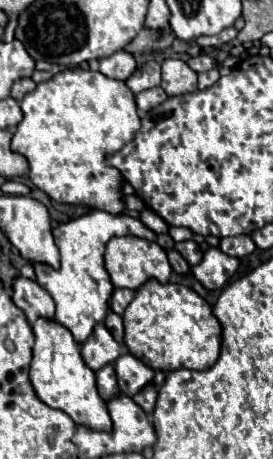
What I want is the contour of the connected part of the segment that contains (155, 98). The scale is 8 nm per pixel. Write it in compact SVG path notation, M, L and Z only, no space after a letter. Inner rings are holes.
M159 86L155 88L148 88L148 90L144 90L144 92L140 92L140 94L136 94L136 106L140 108L140 110L152 110L154 106L158 106L160 102L164 102L168 96L166 96L166 92Z

